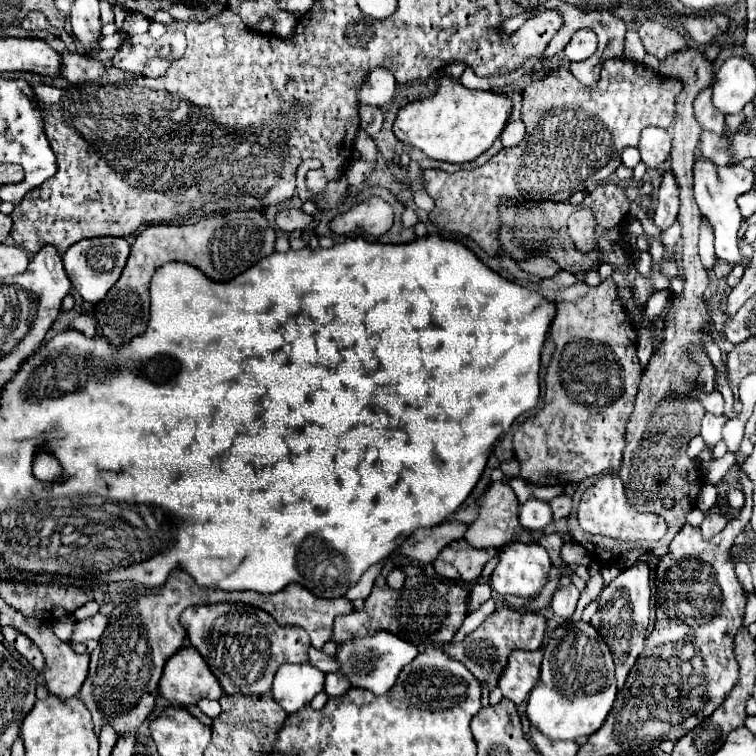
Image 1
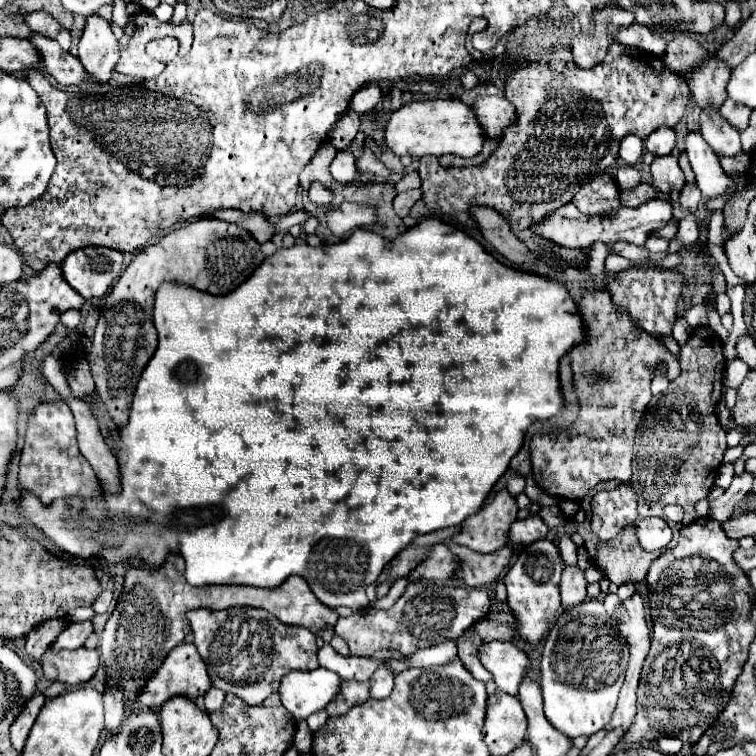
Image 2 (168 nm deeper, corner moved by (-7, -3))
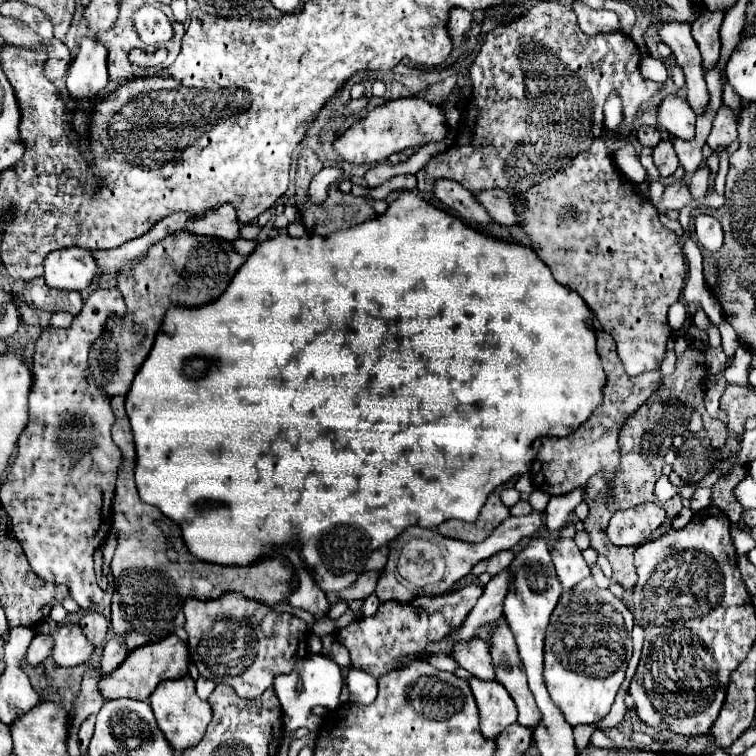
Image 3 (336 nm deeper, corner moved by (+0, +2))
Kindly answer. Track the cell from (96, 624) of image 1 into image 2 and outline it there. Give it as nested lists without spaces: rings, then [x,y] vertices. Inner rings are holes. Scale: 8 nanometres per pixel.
[[[75,622],[75,624],[69,624],[59,636],[57,640],[51,644],[53,648],[61,650],[61,648],[69,648],[69,650],[75,650],[75,648],[81,648],[87,640],[89,634],[93,634],[93,622]]]

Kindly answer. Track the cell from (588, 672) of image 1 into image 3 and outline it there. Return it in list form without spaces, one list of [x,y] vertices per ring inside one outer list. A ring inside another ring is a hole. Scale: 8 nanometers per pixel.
[[[592,577],[560,597],[546,629],[544,679],[572,727],[592,725],[608,715],[632,657],[632,627],[634,619],[624,601],[608,589],[596,589]]]

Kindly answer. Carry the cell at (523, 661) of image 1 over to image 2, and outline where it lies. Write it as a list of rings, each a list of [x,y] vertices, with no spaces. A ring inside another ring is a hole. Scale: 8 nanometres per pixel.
[[[491,642],[481,646],[481,662],[493,674],[497,690],[517,696],[521,680],[531,668],[529,656],[511,642]]]

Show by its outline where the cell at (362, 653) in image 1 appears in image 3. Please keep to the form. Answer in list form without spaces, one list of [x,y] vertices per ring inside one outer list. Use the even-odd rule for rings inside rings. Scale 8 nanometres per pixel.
[[[350,667],[348,677],[346,677],[346,687],[350,691],[350,701],[360,703],[360,705],[370,705],[376,699],[376,687],[378,681],[374,681],[372,675],[366,675],[366,671]]]

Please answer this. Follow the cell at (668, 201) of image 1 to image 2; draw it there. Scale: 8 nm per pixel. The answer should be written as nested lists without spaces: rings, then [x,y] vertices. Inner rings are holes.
[[[657,156],[651,164],[651,176],[653,176],[653,186],[665,194],[681,192],[685,186],[685,176],[675,156]]]

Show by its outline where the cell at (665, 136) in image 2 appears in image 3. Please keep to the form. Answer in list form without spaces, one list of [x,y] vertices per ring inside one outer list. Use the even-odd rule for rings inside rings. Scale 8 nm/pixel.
[[[642,125],[642,127],[638,127],[636,137],[638,137],[638,141],[640,141],[644,147],[656,147],[658,141],[662,139],[660,131],[658,131],[656,127],[650,127],[650,125]]]

